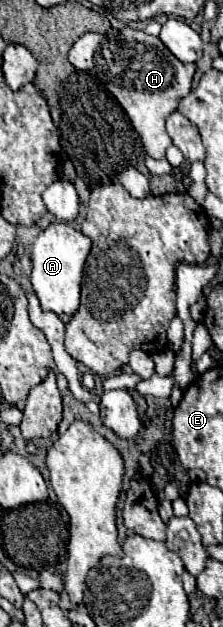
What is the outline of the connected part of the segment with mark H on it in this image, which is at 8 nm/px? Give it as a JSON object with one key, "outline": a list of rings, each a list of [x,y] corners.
{"outline":[[[124,29],[118,35],[82,35],[70,49],[70,63],[76,69],[94,73],[106,85],[106,89],[118,99],[130,117],[132,127],[142,139],[144,153],[152,159],[164,159],[166,149],[172,145],[164,123],[168,119],[168,113],[176,111],[180,99],[190,93],[196,63],[186,65],[182,61],[176,61],[176,57],[168,53],[166,45],[158,37],[136,29]]]}

